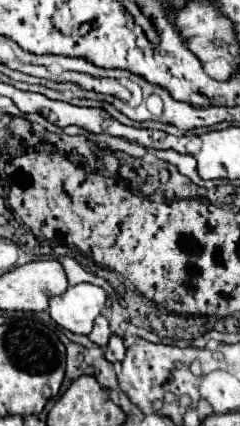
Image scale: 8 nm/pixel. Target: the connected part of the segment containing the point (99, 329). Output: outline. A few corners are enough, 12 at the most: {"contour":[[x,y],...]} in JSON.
{"contour":[[104,316],[94,320],[90,338],[98,346],[106,346],[110,334]]}

